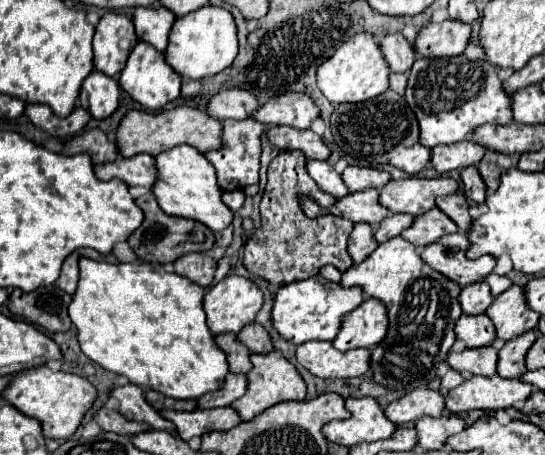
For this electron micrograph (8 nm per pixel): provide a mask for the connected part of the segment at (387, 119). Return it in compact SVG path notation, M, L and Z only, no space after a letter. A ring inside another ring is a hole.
M390 89L364 103L336 105L330 117L330 129L350 165L376 167L376 163L390 163L410 175L416 175L430 163L430 149L420 145L420 125L416 115L404 97Z

